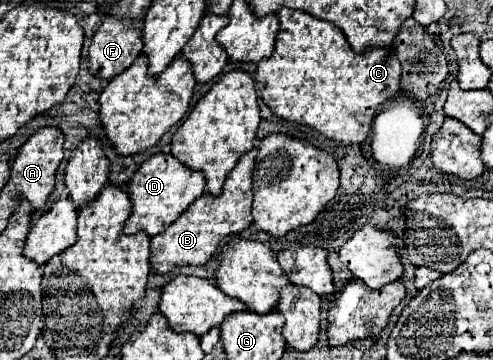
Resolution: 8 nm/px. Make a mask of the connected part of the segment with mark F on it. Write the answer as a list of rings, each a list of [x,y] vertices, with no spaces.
[[[106,16],[102,26],[92,38],[92,44],[88,48],[88,70],[90,74],[100,82],[110,82],[116,74],[124,72],[140,54],[142,54],[142,38],[140,38],[140,26],[142,20],[116,20],[114,16]]]

